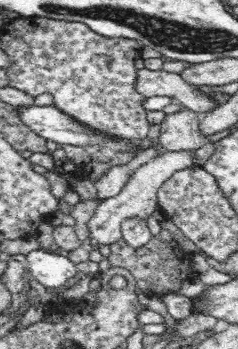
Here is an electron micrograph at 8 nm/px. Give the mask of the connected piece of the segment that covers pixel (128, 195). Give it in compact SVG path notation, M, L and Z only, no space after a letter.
M166 152L162 157L156 156L146 164L138 164L136 166L136 173L128 180L128 183L122 188L122 191L114 197L101 200L96 207L91 218L86 222L89 230L89 237L102 243L102 245L110 245L119 240L120 227L122 221L126 217L141 217L146 219L148 215L155 213L157 207L157 191L159 187L172 177L175 172L193 166L193 152Z

